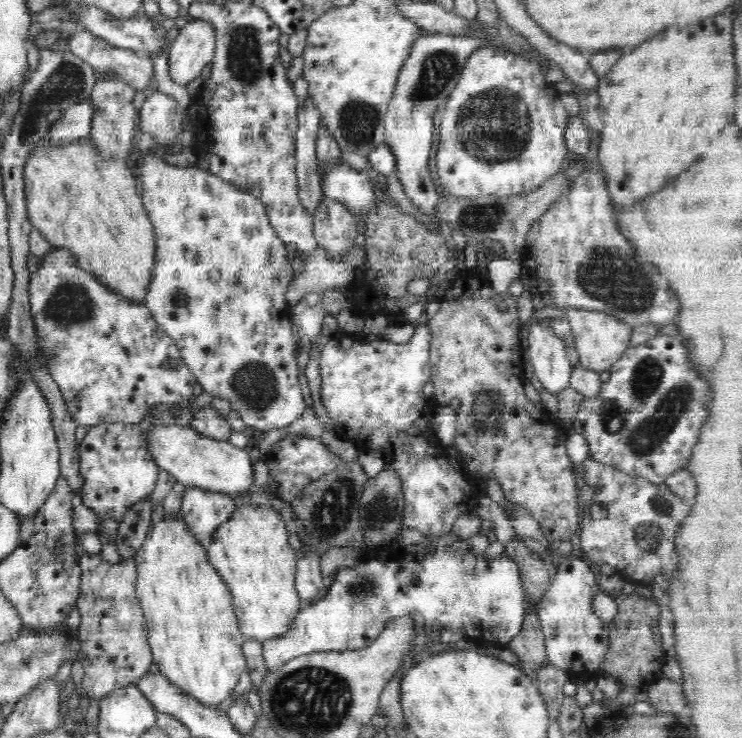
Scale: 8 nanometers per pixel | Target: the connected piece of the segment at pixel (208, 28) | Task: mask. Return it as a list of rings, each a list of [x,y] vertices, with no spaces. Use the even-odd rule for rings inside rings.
[[[192,18],[184,27],[179,30],[175,41],[168,48],[168,65],[171,80],[186,86],[195,78],[201,75],[202,69],[206,68],[213,60],[216,52],[217,31],[213,27],[212,21],[204,18]]]

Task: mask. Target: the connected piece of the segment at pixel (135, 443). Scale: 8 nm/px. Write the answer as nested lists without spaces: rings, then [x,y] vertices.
[[[114,421],[90,427],[82,442],[79,443],[79,457],[79,471],[83,484],[78,495],[84,505],[92,509],[102,520],[113,518],[120,524],[130,505],[149,497],[154,490],[160,468],[147,450],[147,443],[143,440],[143,432],[138,423],[126,424]]]

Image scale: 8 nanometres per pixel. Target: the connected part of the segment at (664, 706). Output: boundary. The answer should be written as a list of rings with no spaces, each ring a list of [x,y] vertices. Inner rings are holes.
[[[660,677],[648,688],[648,702],[658,713],[675,713],[685,715],[686,695],[680,681]]]

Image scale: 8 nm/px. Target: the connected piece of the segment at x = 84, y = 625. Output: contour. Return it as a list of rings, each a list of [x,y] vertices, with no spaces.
[[[84,554],[79,559],[82,576],[77,608],[81,615],[82,648],[72,666],[71,678],[76,690],[84,692],[90,700],[104,699],[112,691],[134,685],[150,674],[153,664],[143,611],[135,594],[135,563],[111,565],[102,559],[100,554]]]

